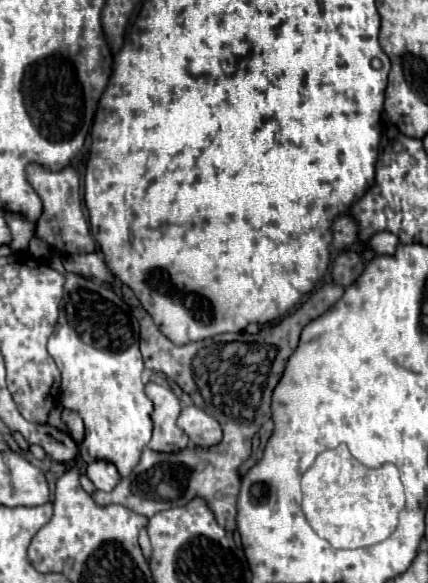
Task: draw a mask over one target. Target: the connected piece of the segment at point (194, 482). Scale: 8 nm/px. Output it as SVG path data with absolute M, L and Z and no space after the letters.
M336 282L322 286L320 290L312 292L312 296L304 306L300 306L296 312L282 318L280 322L260 328L258 334L248 332L218 334L206 340L178 346L170 342L164 334L160 334L152 318L140 306L134 292L124 288L124 300L132 308L132 314L140 324L140 350L146 368L152 370L154 366L156 370L164 372L184 392L186 382L192 382L194 390L190 392L190 396L196 402L196 406L206 408L210 412L226 412L226 418L220 418L220 424L224 424L224 438L220 444L212 448L184 448L170 454L146 448L142 452L138 466L132 470L128 478L124 478L112 492L96 490L92 494L92 500L98 506L122 504L132 512L150 518L160 510L168 510L172 506L184 506L194 496L202 496L212 506L212 512L216 514L220 526L228 528L228 532L236 530L236 516L238 516L236 502L242 482L238 468L244 460L248 460L252 438L266 420L264 414L268 414L272 390L276 388L284 372L288 356L298 346L300 330L316 316L326 312L342 296L342 290L344 288L336 286Z

